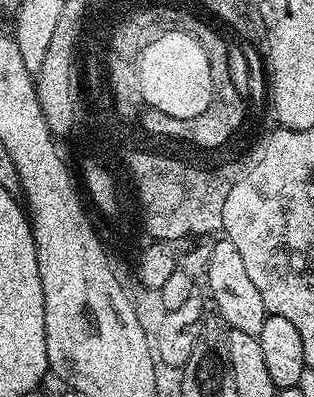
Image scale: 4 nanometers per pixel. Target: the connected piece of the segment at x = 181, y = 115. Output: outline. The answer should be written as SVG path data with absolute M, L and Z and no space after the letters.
M168 31L154 42L143 44L140 50L139 83L149 108L162 111L167 119L175 117L178 123L194 121L202 111L208 111L208 103L212 103L212 67L197 37L184 31Z

